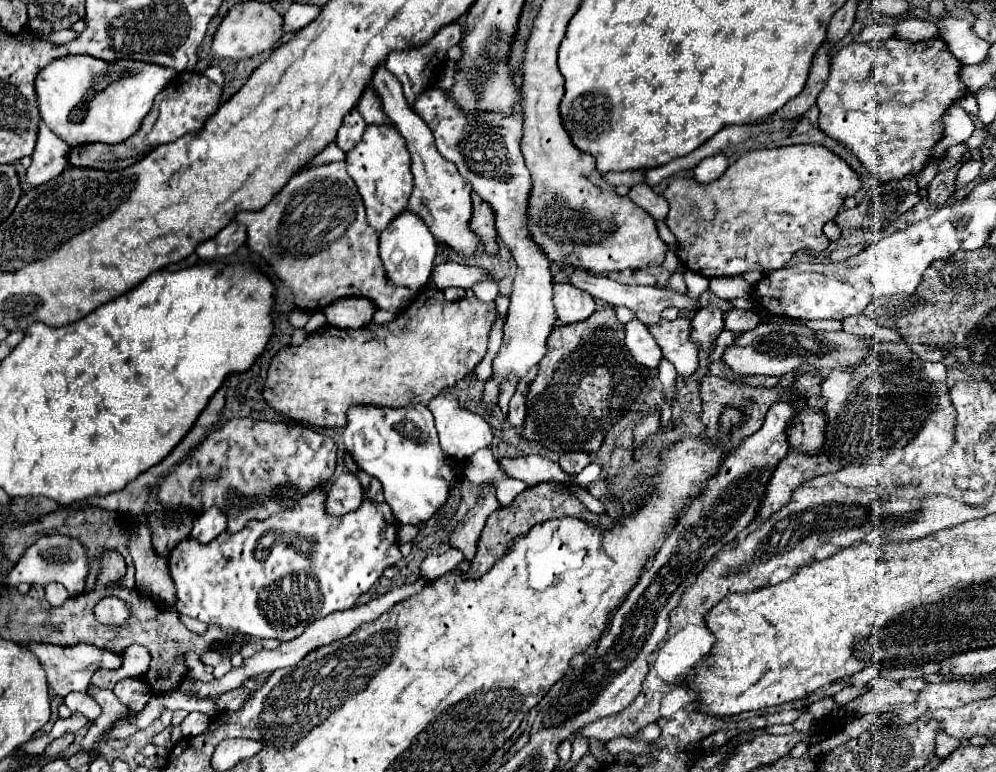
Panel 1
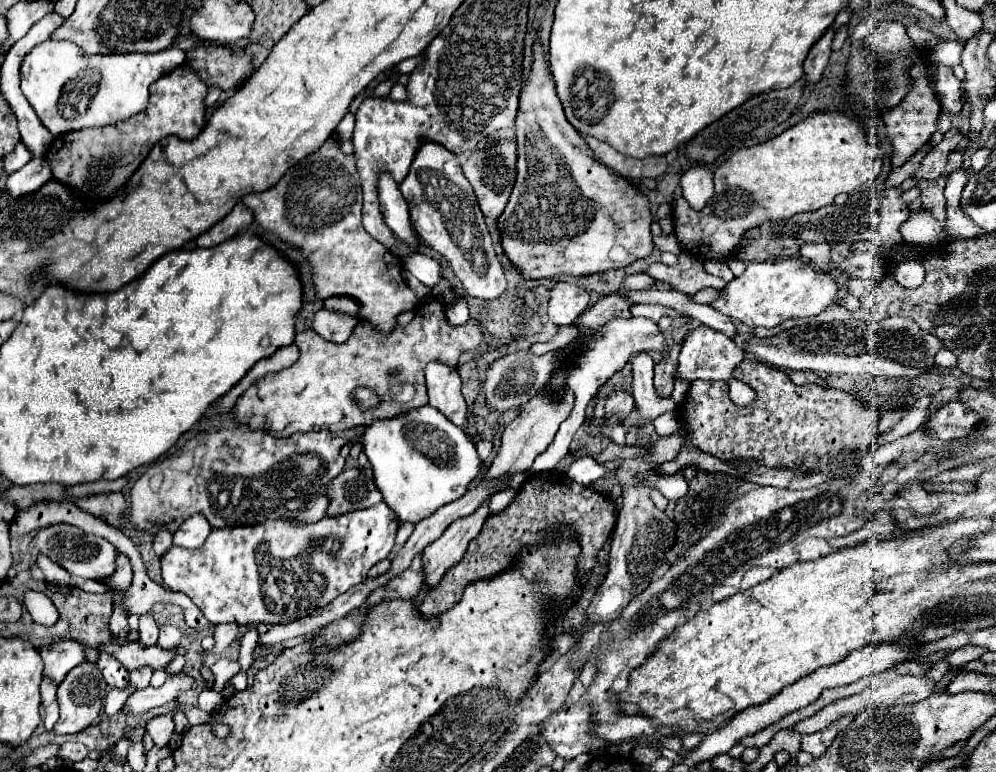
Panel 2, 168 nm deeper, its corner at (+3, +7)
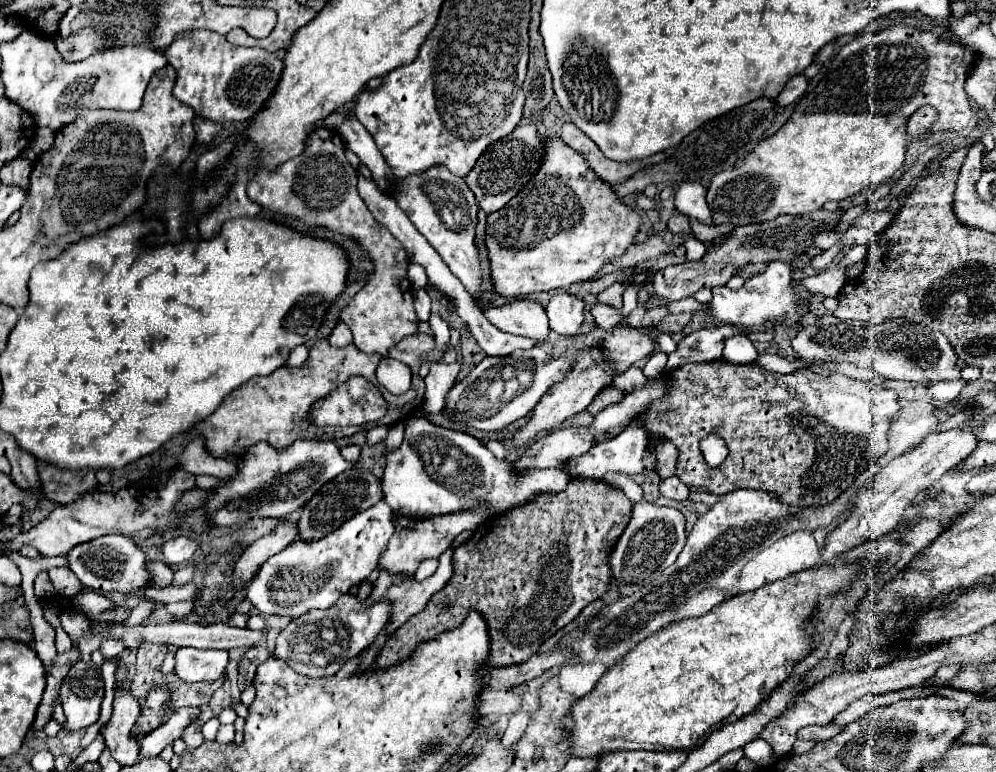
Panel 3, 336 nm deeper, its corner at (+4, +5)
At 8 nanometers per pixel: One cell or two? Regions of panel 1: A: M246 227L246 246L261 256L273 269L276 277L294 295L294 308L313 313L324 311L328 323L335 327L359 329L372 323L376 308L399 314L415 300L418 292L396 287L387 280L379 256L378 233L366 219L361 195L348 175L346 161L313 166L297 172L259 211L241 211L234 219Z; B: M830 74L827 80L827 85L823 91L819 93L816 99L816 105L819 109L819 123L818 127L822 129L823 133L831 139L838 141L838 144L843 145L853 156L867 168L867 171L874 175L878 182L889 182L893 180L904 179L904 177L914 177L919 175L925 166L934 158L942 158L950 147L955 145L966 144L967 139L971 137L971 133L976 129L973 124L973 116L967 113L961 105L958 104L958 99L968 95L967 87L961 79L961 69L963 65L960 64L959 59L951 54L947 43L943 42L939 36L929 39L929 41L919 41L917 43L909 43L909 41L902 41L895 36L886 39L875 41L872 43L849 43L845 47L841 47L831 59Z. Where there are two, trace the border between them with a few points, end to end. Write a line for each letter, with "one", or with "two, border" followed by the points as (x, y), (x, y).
A: two, border (376, 307), (368, 298), (350, 296), (334, 300), (323, 310)
B: two, border (957, 102), (942, 117), (942, 137), (931, 149), (933, 156)

